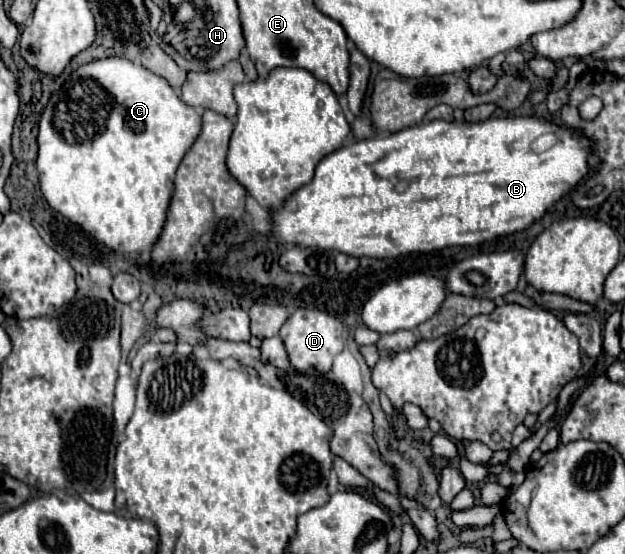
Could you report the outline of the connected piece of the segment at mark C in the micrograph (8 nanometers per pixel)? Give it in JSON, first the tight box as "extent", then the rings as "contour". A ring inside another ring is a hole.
{"extent":[38,58,202,252],"contour":[[[104,58],[104,60],[96,60],[90,62],[86,66],[80,66],[64,84],[58,92],[52,94],[50,102],[44,108],[44,114],[40,118],[40,132],[38,132],[38,172],[40,172],[40,188],[44,198],[48,200],[48,204],[60,212],[64,218],[68,218],[70,222],[82,226],[92,238],[96,238],[100,244],[104,244],[106,248],[114,250],[114,252],[150,252],[150,246],[154,246],[154,242],[158,242],[158,234],[162,234],[162,222],[166,222],[166,206],[170,206],[170,194],[174,192],[174,174],[178,170],[178,162],[182,162],[186,150],[194,144],[194,138],[198,138],[200,134],[200,126],[202,126],[202,118],[198,114],[198,110],[194,110],[192,106],[184,104],[176,92],[172,90],[172,86],[152,74],[150,70],[132,64],[126,58]]]}

